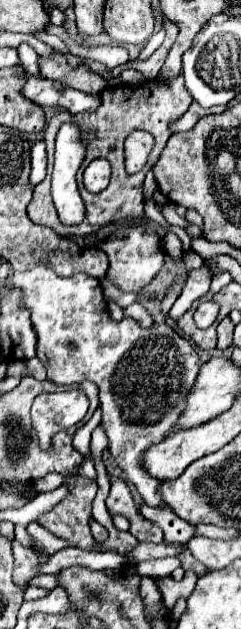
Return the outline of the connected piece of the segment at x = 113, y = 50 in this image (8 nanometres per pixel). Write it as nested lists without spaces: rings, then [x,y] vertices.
[[[48,25],[46,27],[48,33],[58,35],[70,49],[70,53],[78,55],[78,57],[84,57],[84,59],[92,59],[92,61],[100,61],[104,63],[106,67],[118,67],[118,65],[126,65],[128,63],[128,51],[122,47],[122,45],[102,45],[102,47],[82,47],[78,43],[74,43],[66,33],[64,29],[56,25]]]

